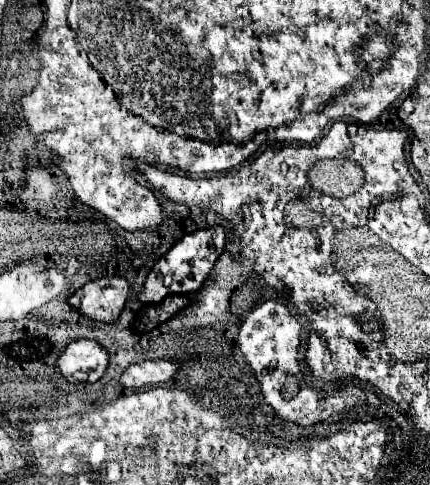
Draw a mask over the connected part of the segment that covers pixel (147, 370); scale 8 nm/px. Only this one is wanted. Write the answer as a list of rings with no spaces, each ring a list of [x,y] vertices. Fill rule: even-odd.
[[[145,360],[129,366],[121,374],[121,384],[127,388],[141,388],[147,384],[163,384],[179,370],[179,362],[171,360]]]

